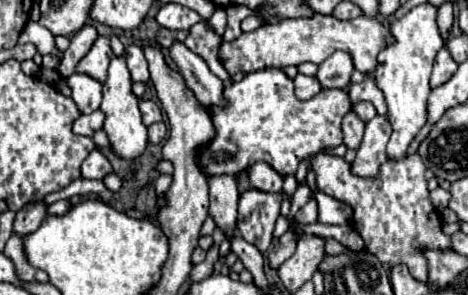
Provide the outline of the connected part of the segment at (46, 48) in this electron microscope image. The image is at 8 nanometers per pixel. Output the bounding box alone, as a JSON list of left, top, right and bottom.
[18,21,58,55]

